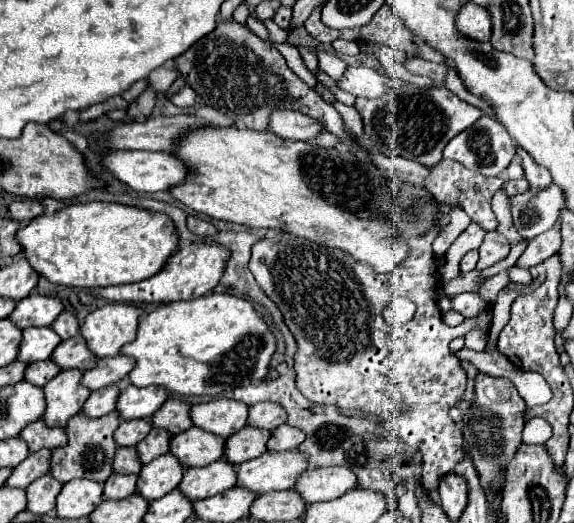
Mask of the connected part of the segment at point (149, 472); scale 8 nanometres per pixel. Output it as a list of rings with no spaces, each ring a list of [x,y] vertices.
[[[165,453],[153,459],[149,465],[143,465],[137,479],[137,493],[147,501],[159,499],[173,491],[179,485],[181,477],[183,477],[181,463],[175,457],[171,457],[171,453]]]

